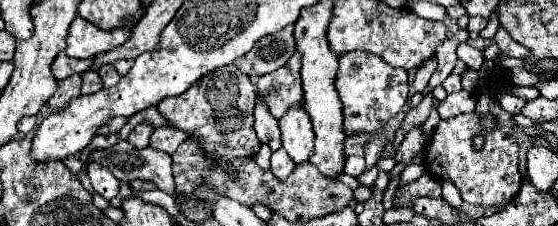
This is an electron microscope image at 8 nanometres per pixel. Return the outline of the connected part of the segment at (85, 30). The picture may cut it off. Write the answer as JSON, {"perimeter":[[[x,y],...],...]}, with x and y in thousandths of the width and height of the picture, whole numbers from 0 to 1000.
{"perimeter":[[[145,71],[127,97],[120,221],[124,257],[167,257],[174,239],[213,212],[231,177],[231,150],[242,106],[217,115],[210,133],[177,133],[170,106],[159,106]]]}

